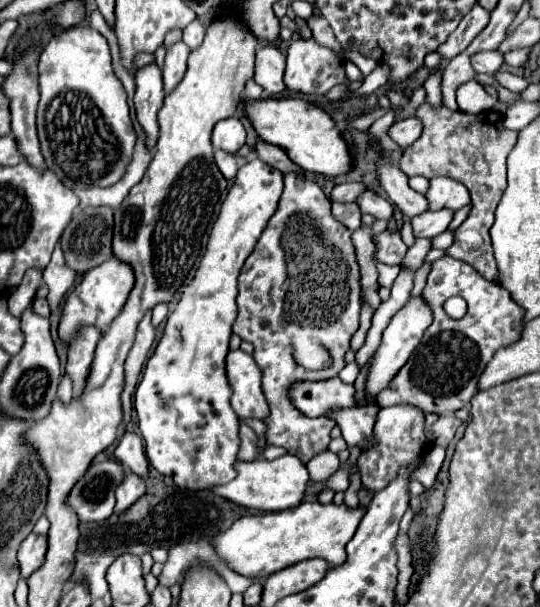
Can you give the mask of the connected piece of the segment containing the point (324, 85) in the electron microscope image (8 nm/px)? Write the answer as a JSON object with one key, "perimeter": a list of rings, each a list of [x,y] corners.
{"perimeter":[[[313,38],[309,40],[293,40],[289,50],[287,50],[287,70],[285,70],[285,84],[293,92],[303,92],[303,94],[325,94],[333,86],[346,84],[351,90],[357,90],[363,81],[350,81],[345,76],[345,66],[339,56],[329,50],[327,46],[317,44]]]}

